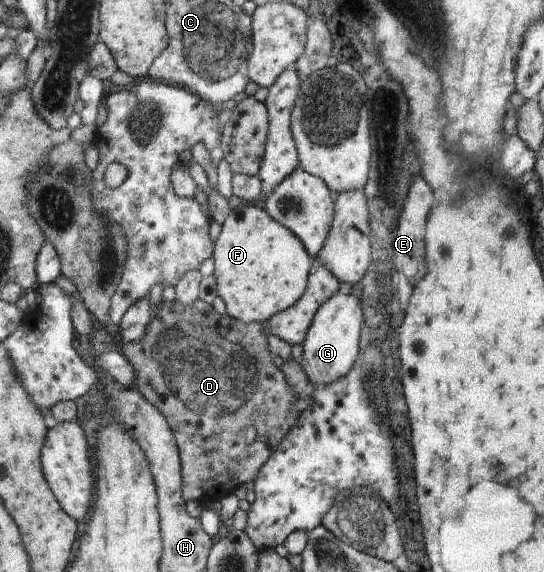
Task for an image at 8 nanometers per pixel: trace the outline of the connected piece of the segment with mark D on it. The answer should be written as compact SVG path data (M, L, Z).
M176 298L172 301L163 300L155 310L155 315L147 326L144 335L139 340L121 343L118 345L118 349L135 369L137 390L153 406L157 407L157 410L161 411L161 414L168 419L172 430L177 430L176 442L181 442L180 466L185 466L185 500L201 500L202 503L215 502L220 500L221 496L227 496L229 492L233 492L235 486L239 487L243 482L255 481L264 466L264 462L275 454L280 442L287 436L292 426L296 425L297 417L300 417L300 412L305 409L307 402L300 400L295 406L295 400L299 396L291 391L290 386L285 381L283 371L276 364L273 364L271 352L269 352L270 348L267 348L267 336L261 328L261 323L246 323L234 319L226 312L219 314L212 305L201 299L197 299L187 306L176 301Z

